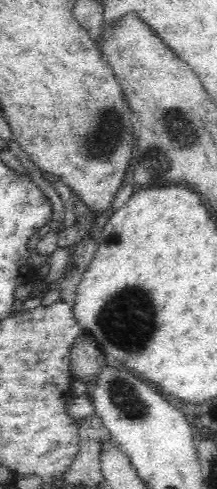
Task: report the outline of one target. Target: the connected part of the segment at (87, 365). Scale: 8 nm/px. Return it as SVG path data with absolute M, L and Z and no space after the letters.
M81 333L70 346L70 374L73 378L87 383L89 387L94 382L96 372L103 361L103 351L91 333Z

